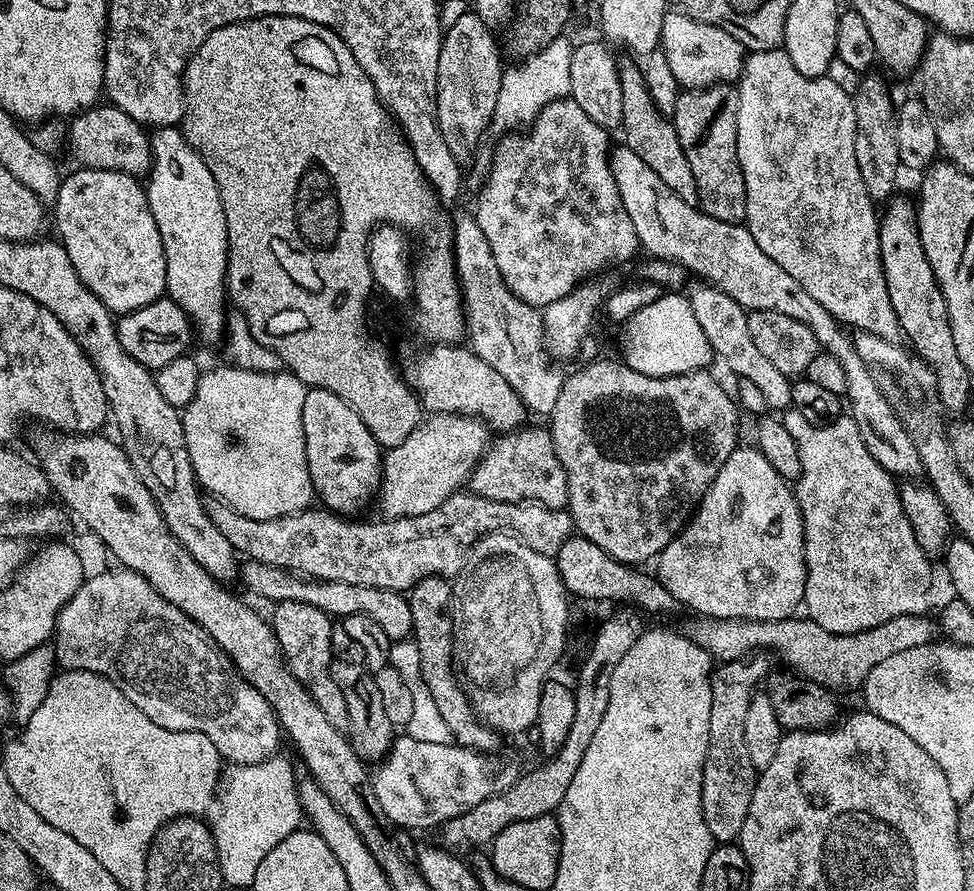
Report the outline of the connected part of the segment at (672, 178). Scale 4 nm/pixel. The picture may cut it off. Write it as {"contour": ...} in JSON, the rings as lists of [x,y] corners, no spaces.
{"contour":[[[621,59],[617,63],[617,68],[622,86],[623,118],[620,132],[624,134],[623,143],[648,167],[652,168],[656,175],[686,204],[696,206],[699,200],[690,162],[686,159],[685,151],[682,150],[682,144],[678,140],[677,131],[674,130],[672,122],[660,113],[653,102],[649,90],[647,90],[647,84],[645,84],[641,65],[638,62],[636,64],[630,60]]]}

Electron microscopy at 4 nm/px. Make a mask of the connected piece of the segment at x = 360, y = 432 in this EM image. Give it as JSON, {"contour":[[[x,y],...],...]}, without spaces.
{"contour":[[[309,388],[306,402],[302,402],[302,430],[306,438],[306,462],[312,479],[312,491],[329,512],[348,518],[359,508],[368,504],[368,499],[377,495],[382,483],[382,449],[380,443],[366,430],[366,422],[338,394],[325,388]]]}

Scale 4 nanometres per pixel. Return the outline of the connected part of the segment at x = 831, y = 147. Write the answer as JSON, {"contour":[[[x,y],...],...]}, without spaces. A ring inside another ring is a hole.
{"contour":[[[783,47],[754,52],[745,59],[738,81],[736,147],[746,182],[744,220],[763,253],[782,266],[840,324],[896,342],[902,333],[898,314],[890,306],[890,290],[886,290],[886,274],[882,270],[878,210],[866,194],[866,186],[862,186],[858,158],[854,155],[854,100],[849,89],[847,92],[838,81],[828,79],[827,75],[802,74]]]}

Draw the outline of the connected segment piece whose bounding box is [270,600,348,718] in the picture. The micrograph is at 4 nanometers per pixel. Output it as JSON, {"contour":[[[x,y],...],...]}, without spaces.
{"contour":[[[289,600],[279,601],[271,612],[272,629],[282,646],[282,654],[286,658],[288,668],[294,674],[294,678],[298,678],[298,682],[302,682],[302,686],[306,686],[306,690],[314,698],[314,702],[318,702],[318,710],[322,710],[322,714],[333,718],[347,717],[346,694],[342,692],[342,686],[332,676],[333,617],[318,610],[318,606]]]}

